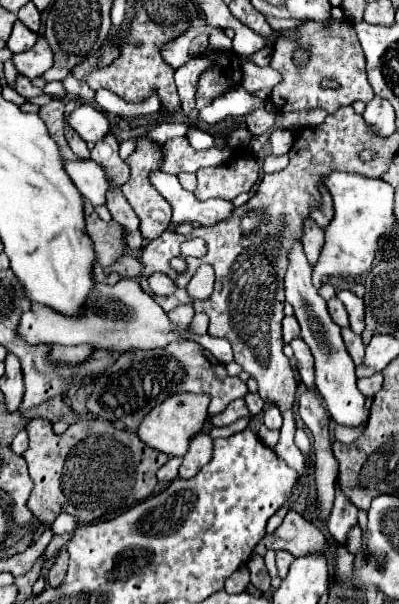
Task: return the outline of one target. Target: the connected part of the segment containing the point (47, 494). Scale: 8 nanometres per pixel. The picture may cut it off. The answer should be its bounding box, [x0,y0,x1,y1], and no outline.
[24,417,168,525]

